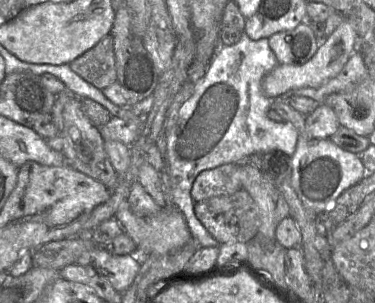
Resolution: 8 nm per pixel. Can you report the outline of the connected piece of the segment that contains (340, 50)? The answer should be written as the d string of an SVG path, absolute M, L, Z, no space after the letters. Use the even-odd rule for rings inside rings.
M345 17L329 37L320 41L317 52L308 62L302 65L278 64L269 72L262 80L263 92L270 99L274 99L293 89L318 88L334 78L357 51L359 51L359 36L356 24L354 20Z

